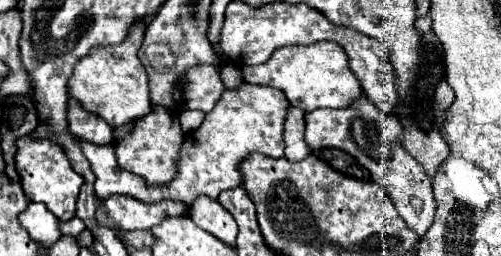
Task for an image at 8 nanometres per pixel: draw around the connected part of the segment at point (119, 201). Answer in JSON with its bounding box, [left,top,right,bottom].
[97,196,187,230]

